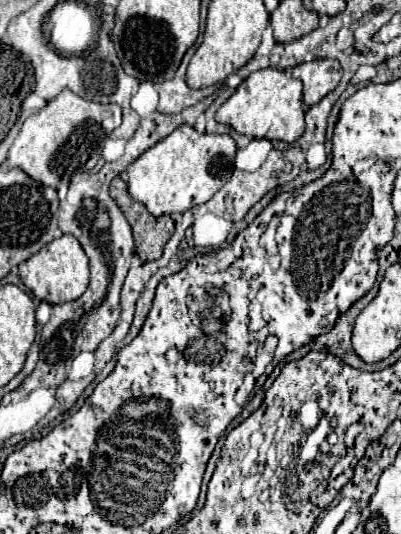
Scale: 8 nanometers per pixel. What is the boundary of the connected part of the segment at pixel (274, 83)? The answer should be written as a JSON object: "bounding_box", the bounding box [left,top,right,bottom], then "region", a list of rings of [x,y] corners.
{"bounding_box":[216,68,304,142],"region":[[[264,68],[252,72],[236,92],[218,108],[216,122],[232,126],[238,134],[248,138],[266,138],[294,142],[304,132],[304,108],[302,108],[302,84],[288,72]]]}

